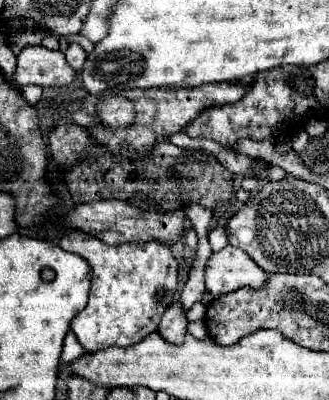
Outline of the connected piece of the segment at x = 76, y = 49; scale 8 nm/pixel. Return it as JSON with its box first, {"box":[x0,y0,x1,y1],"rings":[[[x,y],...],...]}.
{"box":[65,42,87,72],"rings":[[[75,42],[69,46],[69,50],[67,50],[65,56],[67,56],[67,62],[69,62],[77,72],[83,68],[85,58],[87,58],[87,56],[85,56],[85,50],[83,50],[79,44],[75,44]]]}

